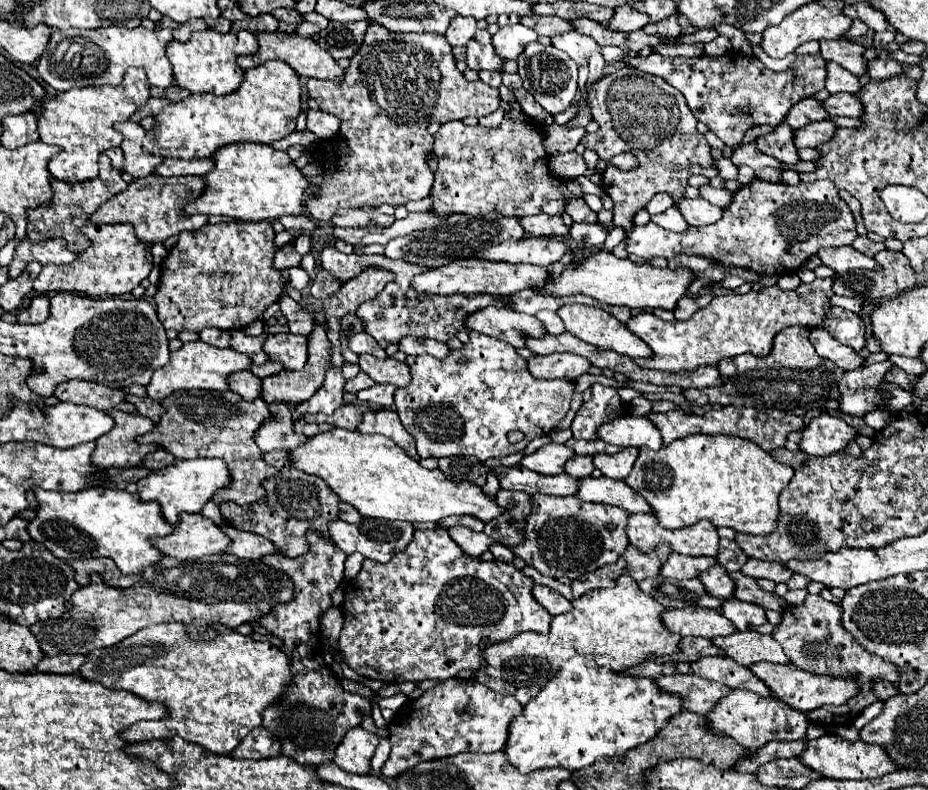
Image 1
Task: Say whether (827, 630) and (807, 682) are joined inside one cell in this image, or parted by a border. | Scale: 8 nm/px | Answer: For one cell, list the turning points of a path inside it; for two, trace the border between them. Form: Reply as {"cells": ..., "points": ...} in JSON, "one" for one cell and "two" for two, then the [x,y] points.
{"cells":"two","points":[[789,662],[798,667],[798,669],[803,669],[816,675],[829,675],[830,677],[837,678],[852,676]]}

